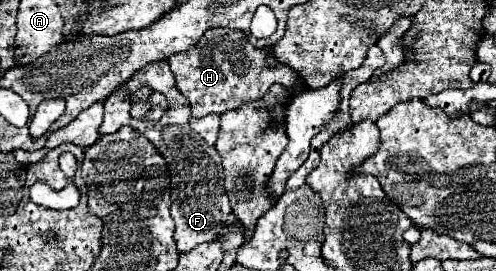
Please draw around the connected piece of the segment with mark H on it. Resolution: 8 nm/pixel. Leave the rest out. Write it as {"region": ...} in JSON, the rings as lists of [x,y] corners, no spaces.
{"region":[[[212,28],[202,40],[190,50],[170,56],[168,64],[174,72],[178,90],[190,100],[192,116],[202,118],[208,114],[224,114],[234,108],[240,108],[248,100],[260,100],[272,84],[280,84],[290,92],[290,98],[296,92],[298,74],[282,64],[266,64],[268,50],[254,48],[248,38],[238,30]]]}

